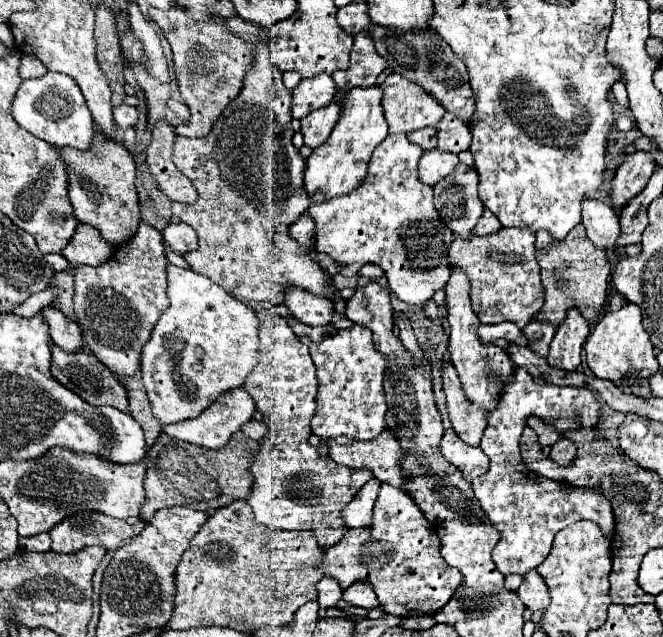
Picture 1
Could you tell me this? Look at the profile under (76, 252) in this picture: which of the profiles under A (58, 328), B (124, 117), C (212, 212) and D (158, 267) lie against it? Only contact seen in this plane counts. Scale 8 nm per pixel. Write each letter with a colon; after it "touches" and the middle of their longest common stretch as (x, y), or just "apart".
A: apart
B: apart
C: apart
D: touches (94, 265)

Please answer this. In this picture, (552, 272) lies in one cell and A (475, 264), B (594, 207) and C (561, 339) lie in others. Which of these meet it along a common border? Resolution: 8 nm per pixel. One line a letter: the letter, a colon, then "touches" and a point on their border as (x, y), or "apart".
A: touches (539, 276)
B: touches (590, 239)
C: touches (578, 310)

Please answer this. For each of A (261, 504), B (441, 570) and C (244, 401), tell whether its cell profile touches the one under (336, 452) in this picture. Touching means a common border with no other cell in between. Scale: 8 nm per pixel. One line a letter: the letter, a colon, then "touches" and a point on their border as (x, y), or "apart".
A: touches (350, 467)
B: touches (392, 485)
C: apart

